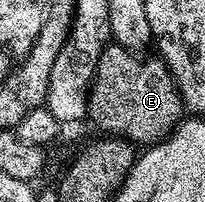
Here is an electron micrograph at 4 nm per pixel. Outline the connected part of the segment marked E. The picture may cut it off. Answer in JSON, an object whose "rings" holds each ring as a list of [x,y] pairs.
{"rings":[[[109,45],[105,49],[102,57],[98,57],[92,88],[88,91],[87,118],[92,119],[94,126],[101,127],[101,132],[118,135],[133,145],[151,145],[163,141],[176,128],[180,120],[185,118],[186,108],[184,98],[181,97],[178,85],[164,60],[159,57],[140,58],[144,57],[135,51],[127,51],[125,47]]]}

